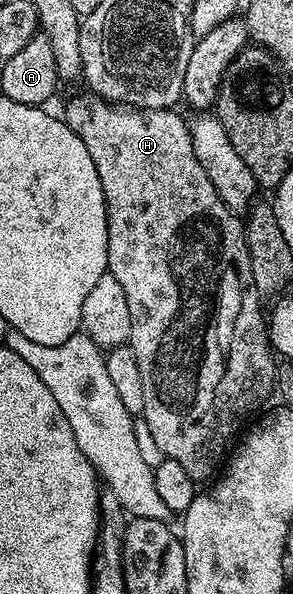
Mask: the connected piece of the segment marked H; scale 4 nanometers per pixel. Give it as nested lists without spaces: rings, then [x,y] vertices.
[[[83,91],[83,93],[82,93],[82,94],[80,94],[80,95],[79,95],[79,97],[74,97],[74,98],[72,98],[72,99],[71,99],[71,101],[70,101],[70,102],[68,102],[68,103],[67,103],[67,105],[66,105],[66,114],[64,114],[64,120],[65,120],[65,122],[66,122],[66,126],[67,126],[67,127],[69,127],[69,128],[70,128],[70,129],[71,129],[71,131],[72,131],[72,132],[73,132],[73,133],[75,133],[75,134],[76,134],[76,135],[80,135],[80,139],[81,139],[81,140],[82,140],[82,142],[83,142],[83,143],[84,143],[84,147],[88,147],[88,155],[92,155],[92,163],[96,163],[96,171],[97,171],[97,172],[98,172],[98,174],[99,174],[99,175],[100,175],[100,187],[104,187],[104,199],[105,199],[105,200],[106,200],[106,214],[107,214],[107,215],[108,215],[108,263],[107,263],[107,264],[106,264],[106,267],[107,267],[107,270],[108,270],[108,272],[110,272],[110,274],[111,274],[111,275],[113,275],[113,276],[114,276],[114,278],[115,278],[115,279],[116,279],[116,283],[120,283],[120,288],[121,288],[121,289],[123,289],[123,290],[124,290],[124,299],[128,299],[128,311],[129,311],[129,312],[130,312],[130,314],[131,314],[131,315],[132,315],[132,327],[131,327],[131,328],[130,328],[130,340],[129,340],[129,342],[128,342],[128,343],[129,343],[129,344],[130,344],[130,346],[131,346],[131,347],[132,347],[132,351],[136,351],[136,363],[137,363],[137,365],[138,365],[138,366],[139,366],[139,367],[140,367],[140,379],[141,379],[141,381],[143,381],[143,383],[144,383],[144,411],[143,411],[143,412],[142,412],[142,413],[141,413],[141,414],[140,414],[140,417],[141,417],[141,420],[144,420],[144,421],[146,421],[146,422],[147,422],[147,423],[148,423],[148,431],[152,431],[152,439],[156,439],[156,443],[157,443],[157,444],[158,444],[158,445],[159,445],[159,447],[160,447],[160,451],[161,451],[161,452],[162,452],[162,455],[163,455],[163,458],[166,458],[166,459],[169,459],[169,460],[172,460],[172,461],[175,461],[175,462],[176,462],[176,463],[180,463],[180,467],[184,467],[184,471],[188,471],[188,475],[189,475],[189,476],[190,476],[190,477],[191,477],[191,479],[193,479],[193,481],[194,481],[194,482],[196,482],[196,483],[202,483],[202,481],[206,481],[206,480],[207,480],[207,481],[206,481],[206,482],[209,482],[209,481],[210,481],[210,480],[211,480],[211,478],[213,478],[213,477],[214,477],[214,476],[215,476],[215,473],[214,473],[214,468],[216,468],[216,467],[217,467],[217,465],[218,465],[218,460],[220,460],[220,459],[221,459],[221,457],[222,457],[222,452],[224,452],[224,451],[225,451],[225,449],[226,449],[226,444],[228,444],[228,443],[229,443],[229,441],[230,441],[230,436],[232,436],[232,435],[233,435],[233,433],[234,433],[234,432],[236,432],[236,431],[237,431],[237,429],[238,429],[238,428],[240,428],[240,427],[241,427],[241,425],[242,425],[242,420],[244,420],[244,419],[245,419],[245,417],[246,417],[246,416],[248,416],[248,415],[249,415],[249,413],[250,413],[250,412],[252,412],[252,411],[253,411],[253,409],[254,409],[254,408],[256,408],[256,407],[257,407],[257,405],[258,405],[258,404],[260,404],[260,403],[261,403],[261,401],[262,401],[262,400],[264,400],[264,399],[265,399],[265,397],[266,397],[266,396],[268,396],[268,395],[269,395],[269,393],[271,393],[271,394],[273,394],[273,393],[274,393],[274,392],[275,392],[275,389],[276,389],[276,364],[275,364],[275,365],[274,365],[274,361],[275,361],[275,362],[276,362],[276,357],[275,357],[275,354],[274,354],[274,353],[273,353],[273,352],[272,352],[272,350],[271,350],[271,348],[270,348],[270,338],[269,338],[269,336],[268,336],[268,321],[267,321],[267,318],[266,318],[266,317],[265,317],[265,316],[264,316],[264,309],[263,309],[263,313],[262,313],[262,305],[263,305],[263,302],[262,302],[262,301],[261,301],[261,300],[260,300],[260,298],[259,298],[259,296],[258,296],[258,289],[257,289],[257,288],[256,288],[256,287],[255,287],[255,286],[254,286],[254,282],[253,282],[253,281],[251,281],[251,279],[250,279],[250,274],[249,274],[249,271],[250,271],[250,252],[249,252],[249,251],[248,251],[248,247],[247,247],[247,246],[246,246],[246,226],[245,226],[245,224],[244,224],[244,221],[243,221],[243,218],[242,218],[242,217],[241,217],[241,216],[239,216],[239,214],[237,214],[237,213],[233,213],[233,212],[232,212],[232,210],[230,210],[230,208],[229,208],[229,207],[227,207],[227,205],[225,205],[225,204],[224,204],[224,202],[223,202],[223,201],[222,201],[222,200],[221,200],[221,199],[220,199],[220,195],[216,195],[216,187],[212,187],[212,179],[208,179],[208,175],[207,175],[207,174],[206,174],[206,172],[205,172],[205,171],[204,171],[204,167],[200,167],[200,159],[196,159],[196,151],[194,151],[194,150],[193,150],[193,149],[192,149],[192,135],[191,135],[191,134],[190,134],[190,126],[189,126],[189,124],[188,124],[188,121],[187,121],[187,118],[185,118],[185,119],[184,119],[184,118],[182,118],[182,117],[181,117],[181,115],[180,115],[180,114],[178,114],[178,111],[175,111],[175,110],[174,110],[174,109],[152,109],[152,110],[149,110],[149,111],[131,111],[131,110],[130,110],[130,109],[129,109],[129,108],[126,108],[126,107],[112,107],[112,105],[111,105],[111,102],[108,102],[108,101],[105,101],[105,99],[104,99],[104,98],[102,98],[102,97],[100,97],[100,96],[97,96],[97,95],[95,95],[95,94],[93,94],[93,93],[91,93],[91,92],[89,92],[89,91]]]

